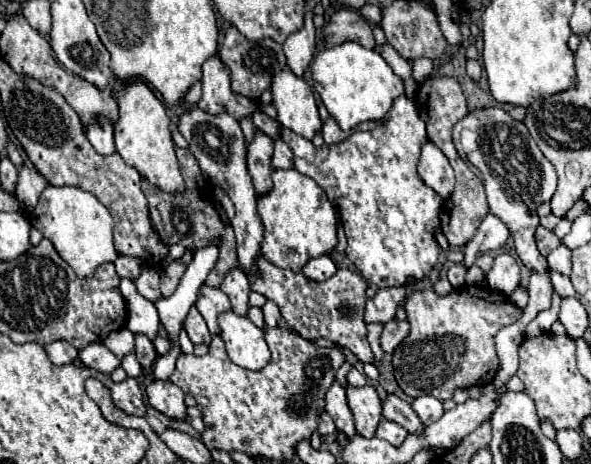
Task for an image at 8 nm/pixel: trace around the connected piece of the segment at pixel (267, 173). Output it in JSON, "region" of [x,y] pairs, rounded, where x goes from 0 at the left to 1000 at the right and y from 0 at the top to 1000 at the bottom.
{"region":[[[435,282],[431,300],[418,313],[418,369],[428,386],[435,420],[448,420],[462,403],[459,334],[462,334],[462,300],[445,282]]]}

